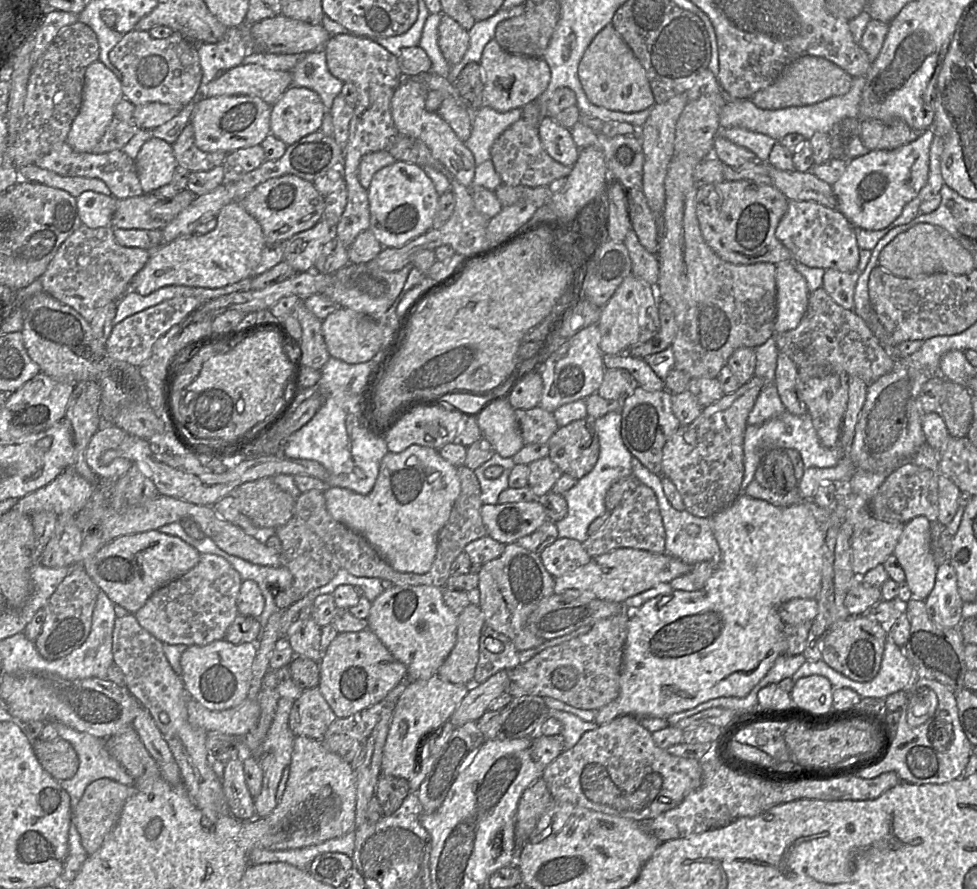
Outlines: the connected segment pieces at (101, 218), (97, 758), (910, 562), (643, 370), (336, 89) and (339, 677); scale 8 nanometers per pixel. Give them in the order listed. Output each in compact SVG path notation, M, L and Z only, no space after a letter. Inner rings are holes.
M85 191L76 197L76 204L82 225L91 228L110 226L117 207L112 195Z
M56 724L56 727L58 736L73 746L79 759L76 773L66 780L59 781L70 796L72 811L86 787L97 779L109 778L126 785L134 783L133 777L109 754L105 745L107 738L80 732L64 724Z
M923 516L906 523L893 553L905 572L913 598L923 601L933 590L938 567L930 550L930 525Z
M628 353L619 355L604 355L605 369L622 368L627 370L638 382L639 386L647 391L665 390L664 379L660 378L645 359L636 358Z
M323 50L304 54L293 67L291 73L292 85L315 91L320 96L326 110L331 107L333 100L341 94L343 82L328 70ZM309 66L311 66L312 72L307 74L306 68Z
M369 628L338 633L318 663L318 688L337 718L348 717L382 701L407 676L406 666L393 657Z

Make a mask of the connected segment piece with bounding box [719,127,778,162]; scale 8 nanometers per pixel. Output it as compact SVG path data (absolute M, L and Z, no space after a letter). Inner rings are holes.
M742 127L721 129L719 134L729 141L754 153L759 162L767 162L772 147L778 142L774 138Z

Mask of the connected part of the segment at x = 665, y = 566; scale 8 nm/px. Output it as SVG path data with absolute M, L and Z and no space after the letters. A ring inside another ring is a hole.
M618 548L592 557L588 564L555 578L554 593L561 594L564 590L572 589L597 599L624 603L631 596L660 583L670 583L673 579L689 573L693 566L665 553L656 554L633 548Z

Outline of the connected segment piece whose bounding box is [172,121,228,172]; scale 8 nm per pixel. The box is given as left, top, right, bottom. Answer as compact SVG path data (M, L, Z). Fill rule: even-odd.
M189 121L172 144L177 163L191 171L210 170L222 165L227 156L225 151L206 152L194 142L194 130Z

